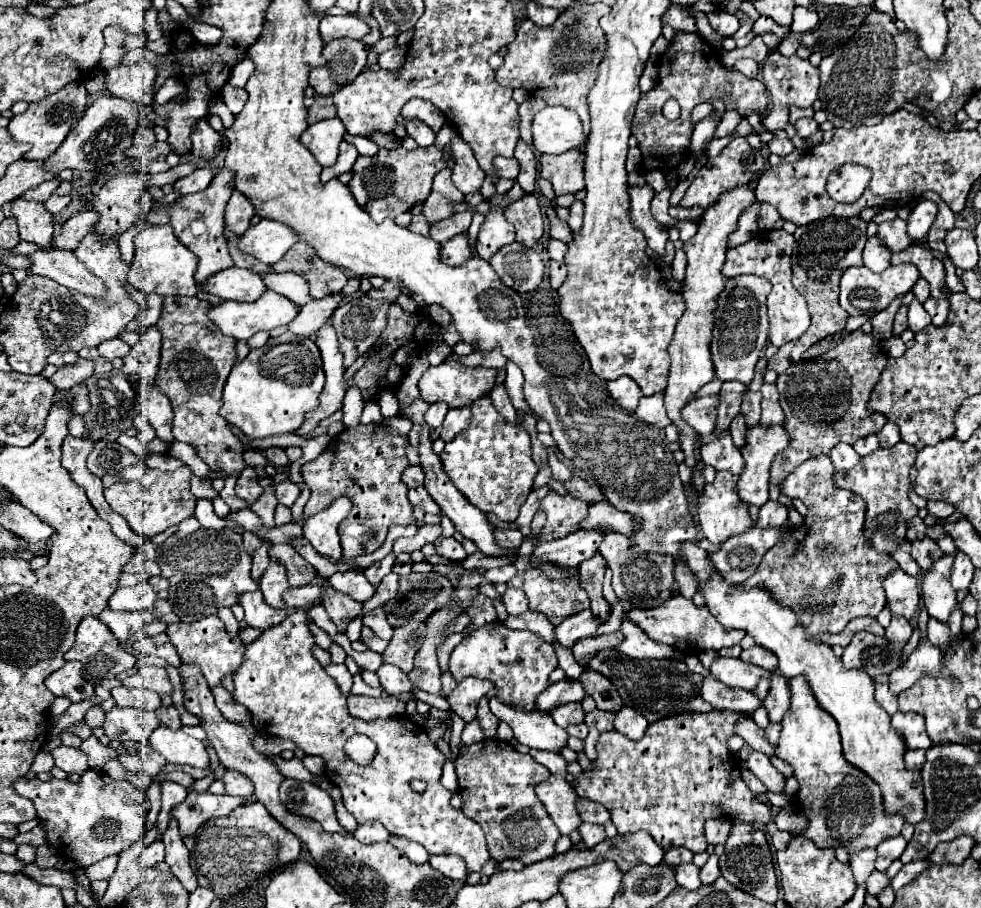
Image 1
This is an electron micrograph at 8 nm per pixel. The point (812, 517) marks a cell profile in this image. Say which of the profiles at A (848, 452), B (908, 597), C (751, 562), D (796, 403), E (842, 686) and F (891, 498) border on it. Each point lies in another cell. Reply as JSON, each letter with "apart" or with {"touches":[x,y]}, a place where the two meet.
{"A":{"touches":[832,463]},"B":{"touches":[883,584]},"C":{"touches":[763,555]},"D":{"touches":[802,464]},"E":{"touches":[779,603]},"F":{"touches":[865,514]}}

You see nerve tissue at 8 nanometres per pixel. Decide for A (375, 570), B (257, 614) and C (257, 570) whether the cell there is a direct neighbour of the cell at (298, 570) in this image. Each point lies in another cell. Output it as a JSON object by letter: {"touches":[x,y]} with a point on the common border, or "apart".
{"A":"apart","B":"apart","C":{"touches":[267,551]}}

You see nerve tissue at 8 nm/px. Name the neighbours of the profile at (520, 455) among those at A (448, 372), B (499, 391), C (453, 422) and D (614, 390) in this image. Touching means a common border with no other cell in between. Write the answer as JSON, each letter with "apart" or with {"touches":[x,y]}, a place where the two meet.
{"A":{"touches":[480,397]},"B":{"touches":[499,412]},"C":{"touches":[467,426]},"D":"apart"}

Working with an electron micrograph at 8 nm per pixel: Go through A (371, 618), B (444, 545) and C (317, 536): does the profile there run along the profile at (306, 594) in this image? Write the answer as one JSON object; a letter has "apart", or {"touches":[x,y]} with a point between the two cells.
{"A":"apart","B":"apart","C":"apart"}

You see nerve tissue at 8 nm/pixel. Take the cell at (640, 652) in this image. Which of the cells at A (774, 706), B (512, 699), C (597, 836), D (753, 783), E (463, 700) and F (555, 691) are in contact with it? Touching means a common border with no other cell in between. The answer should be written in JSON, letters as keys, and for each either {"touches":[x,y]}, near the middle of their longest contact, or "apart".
{"A":"apart","B":"apart","C":"apart","D":"apart","E":"apart","F":"apart"}

